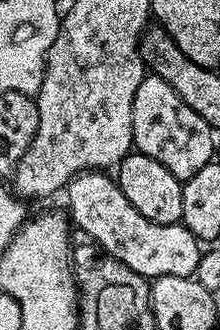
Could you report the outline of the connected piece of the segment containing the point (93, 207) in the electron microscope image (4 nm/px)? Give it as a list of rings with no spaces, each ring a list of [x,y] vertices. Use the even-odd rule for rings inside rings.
[[[101,169],[82,171],[81,174],[69,180],[68,191],[69,211],[67,210],[67,215],[75,224],[76,230],[78,227],[79,230],[86,231],[89,234],[86,236],[92,242],[96,243],[102,251],[106,251],[112,259],[117,259],[123,265],[127,265],[127,269],[144,275],[149,281],[159,277],[196,276],[197,266],[203,254],[203,247],[198,239],[186,229],[182,222],[159,225],[155,221],[147,221],[147,217],[143,217],[143,213],[139,213],[139,209],[135,209],[131,205],[131,201],[127,201],[127,197],[123,197],[117,180],[112,174]]]

